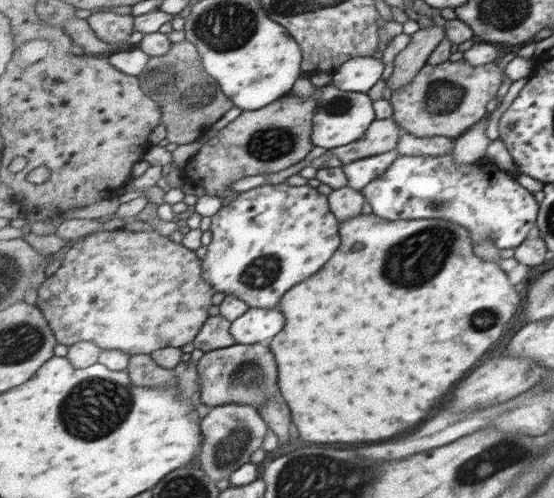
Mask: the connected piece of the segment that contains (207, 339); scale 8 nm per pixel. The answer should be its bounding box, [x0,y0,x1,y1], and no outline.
[194,314,237,352]

